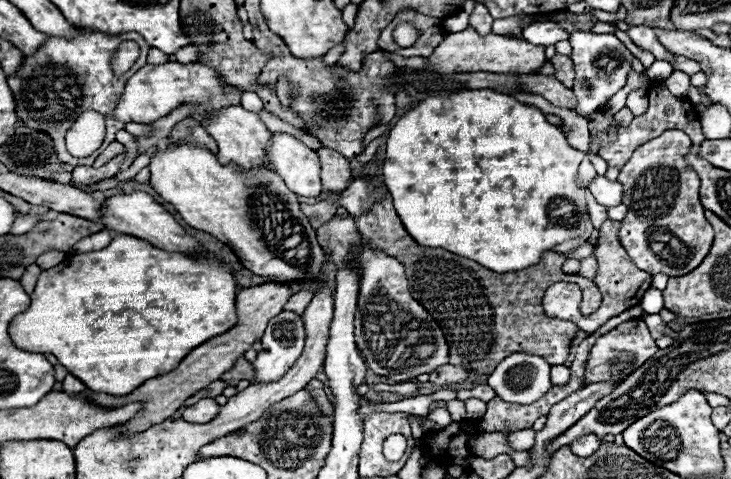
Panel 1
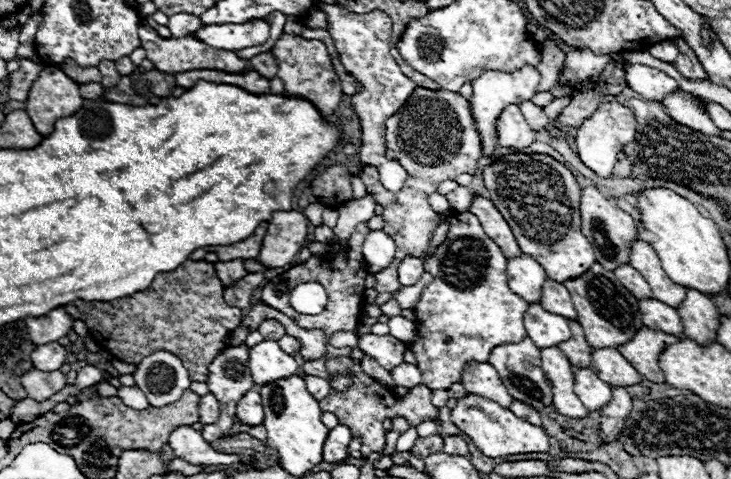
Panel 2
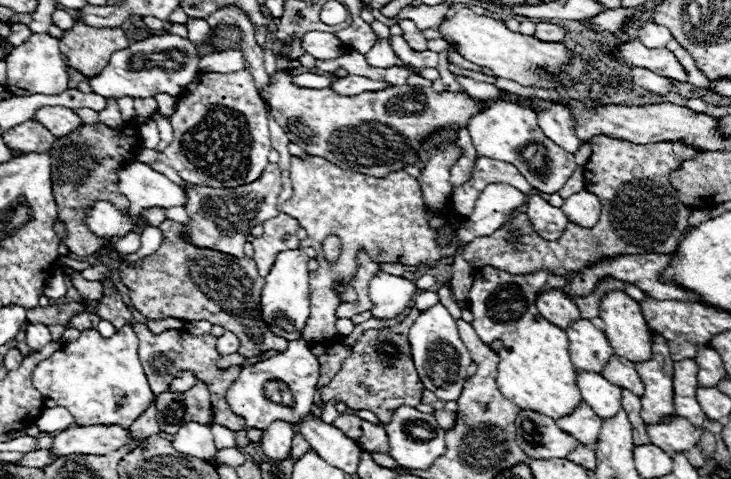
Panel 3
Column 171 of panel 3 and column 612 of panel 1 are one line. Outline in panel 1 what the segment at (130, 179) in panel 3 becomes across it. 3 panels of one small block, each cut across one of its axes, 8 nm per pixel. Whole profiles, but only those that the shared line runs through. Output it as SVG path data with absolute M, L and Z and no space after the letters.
M594 176L588 190L596 198L596 202L606 206L606 208L618 206L622 202L624 188L622 188L622 184L618 180L608 180L606 176Z

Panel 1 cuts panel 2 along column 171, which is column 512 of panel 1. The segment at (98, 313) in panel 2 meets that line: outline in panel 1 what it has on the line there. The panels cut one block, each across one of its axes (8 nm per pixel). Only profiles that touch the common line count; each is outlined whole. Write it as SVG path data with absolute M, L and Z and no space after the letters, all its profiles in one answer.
M386 196L386 200L374 204L374 208L362 216L356 218L356 226L360 230L360 234L364 238L370 240L372 248L384 252L386 256L396 258L398 262L404 264L406 268L406 276L410 282L410 292L412 296L430 312L430 316L438 322L438 326L442 328L448 348L450 348L450 364L452 366L462 366L470 372L478 372L478 374L490 374L494 372L494 368L506 358L506 354L510 352L534 352L538 356L546 356L546 360L554 366L560 362L566 362L568 354L570 354L570 344L576 338L578 326L574 322L566 322L566 320L556 320L556 318L548 318L544 316L542 310L542 296L544 290L548 286L552 286L554 282L574 282L580 286L582 290L582 312L584 314L592 314L600 308L600 292L596 288L596 284L592 280L586 280L578 274L566 274L562 272L562 264L566 262L564 254L556 254L556 252L546 252L546 256L542 258L542 264L530 266L526 270L518 270L518 272L492 272L480 264L476 264L474 260L462 258L458 254L452 254L448 250L442 248L426 248L420 246L416 240L412 240L408 236L408 232L404 230L398 214L392 208L392 198Z

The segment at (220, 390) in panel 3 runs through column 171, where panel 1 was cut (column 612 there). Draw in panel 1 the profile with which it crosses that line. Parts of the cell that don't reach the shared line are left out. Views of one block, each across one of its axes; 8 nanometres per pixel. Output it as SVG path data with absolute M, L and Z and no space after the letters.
M640 318L628 320L620 324L618 328L614 328L612 332L600 336L598 342L594 344L590 358L588 358L588 366L586 366L586 384L608 382L608 380L620 382L626 376L630 376L630 372L634 372L638 366L642 366L650 356L654 356L654 352L658 352L658 346L654 338L650 336L644 320Z

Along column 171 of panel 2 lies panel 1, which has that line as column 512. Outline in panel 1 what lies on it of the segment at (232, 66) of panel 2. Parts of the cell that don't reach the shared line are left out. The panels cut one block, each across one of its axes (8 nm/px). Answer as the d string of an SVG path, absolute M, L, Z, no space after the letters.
M474 28L462 32L450 32L426 58L428 74L458 74L458 72L498 72L498 74L534 74L546 62L544 48L528 44L520 38L508 38L498 34L480 36Z

